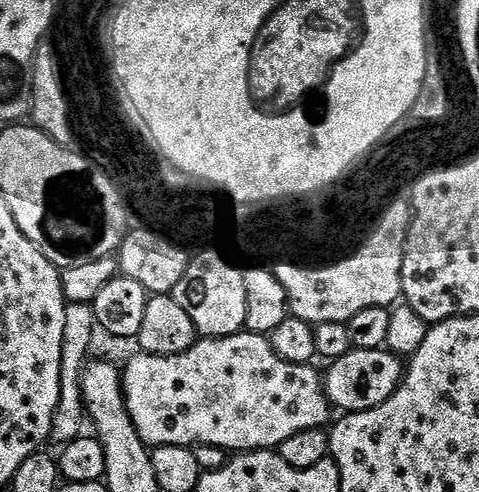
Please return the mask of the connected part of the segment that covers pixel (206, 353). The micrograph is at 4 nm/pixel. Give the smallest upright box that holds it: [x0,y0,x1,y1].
[121,331,333,453]

